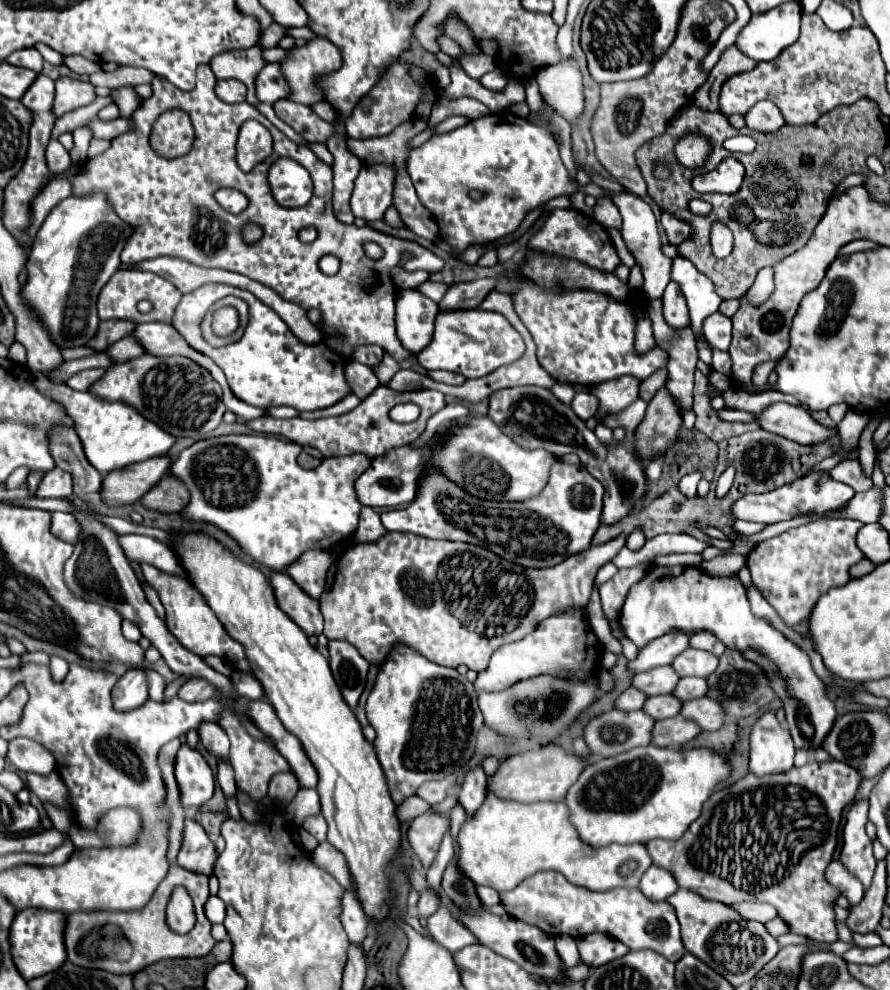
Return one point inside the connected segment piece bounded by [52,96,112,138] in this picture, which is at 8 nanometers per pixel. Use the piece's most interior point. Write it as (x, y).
(72, 120)

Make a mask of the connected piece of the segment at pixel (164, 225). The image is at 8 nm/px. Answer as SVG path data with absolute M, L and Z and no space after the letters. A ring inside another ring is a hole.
M198 66L198 84L190 92L182 92L180 88L174 88L174 84L170 84L168 80L156 76L152 80L152 98L144 100L132 116L134 132L118 136L104 154L86 162L82 170L70 172L76 196L88 192L106 192L112 208L118 210L118 216L134 228L120 254L120 260L124 264L136 264L158 256L178 256L202 268L222 268L238 272L272 288L284 300L296 302L302 308L322 310L324 342L346 358L352 356L352 348L358 344L378 344L396 360L404 360L406 356L410 356L410 352L404 352L404 348L400 346L394 330L396 288L391 279L390 268L402 264L404 252L410 254L410 258L402 264L409 272L426 270L430 274L437 273L442 270L444 262L420 244L380 234L368 226L356 228L352 224L342 224L332 212L332 168L324 164L308 146L300 146L288 140L268 118L264 118L248 102L222 102L214 94L214 86L216 78L208 66ZM156 108L182 112L164 112L156 122ZM246 120L258 120L260 124L264 124L274 140L272 154L248 174L244 174L236 162L238 133L242 122ZM282 156L294 158L312 176L314 196L302 208L282 208L272 198L266 180L266 168L270 168L270 164ZM218 188L236 188L246 194L246 210L238 216L226 212L214 198L214 192ZM248 222L254 222L264 230L262 240L252 246L244 244L240 236L240 228ZM304 226L318 228L318 238L314 244L302 244L298 240L298 232ZM366 240L372 240L384 248L384 260L374 262L364 254L362 244ZM326 254L334 254L340 260L340 270L336 276L324 276L318 268L318 260ZM334 332L342 334L342 340L326 338L326 334Z

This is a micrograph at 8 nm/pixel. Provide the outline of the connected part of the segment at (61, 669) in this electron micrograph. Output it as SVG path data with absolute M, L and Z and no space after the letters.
M52 656L52 660L50 660L50 670L52 670L52 678L54 678L56 682L60 682L60 680L64 680L64 676L68 674L68 662L66 662L64 658L60 658L60 656Z

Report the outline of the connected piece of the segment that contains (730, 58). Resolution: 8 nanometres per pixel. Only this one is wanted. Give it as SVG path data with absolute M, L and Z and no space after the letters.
M736 44L728 46L724 52L722 52L722 58L718 60L718 64L710 70L710 78L706 82L706 86L700 90L702 94L708 94L710 96L710 104L706 104L706 98L702 96L702 102L696 102L696 106L704 108L704 110L716 110L716 100L720 96L720 88L722 84L734 76L734 74L740 74L740 72L750 72L752 68L756 68L756 60L752 60L750 56L746 56L744 52L738 50Z

